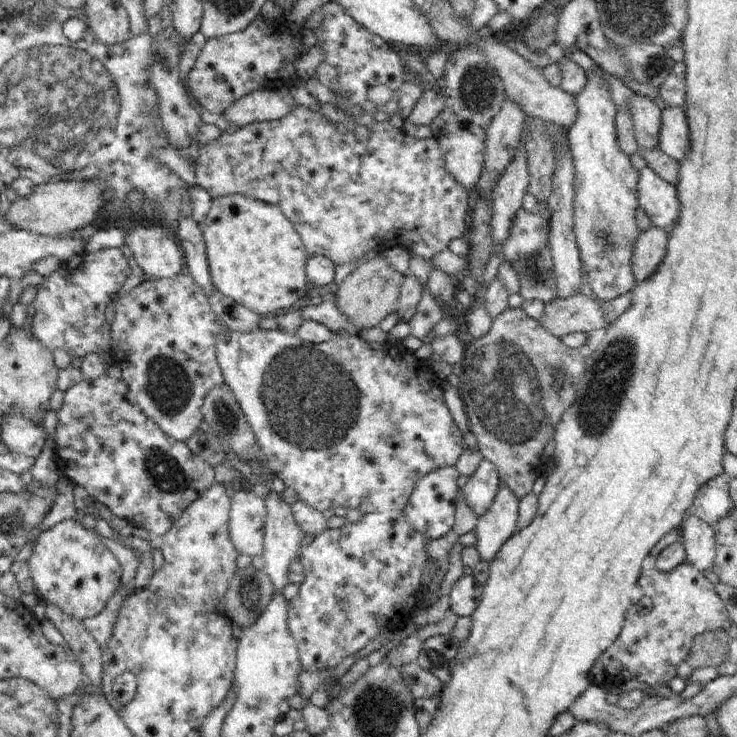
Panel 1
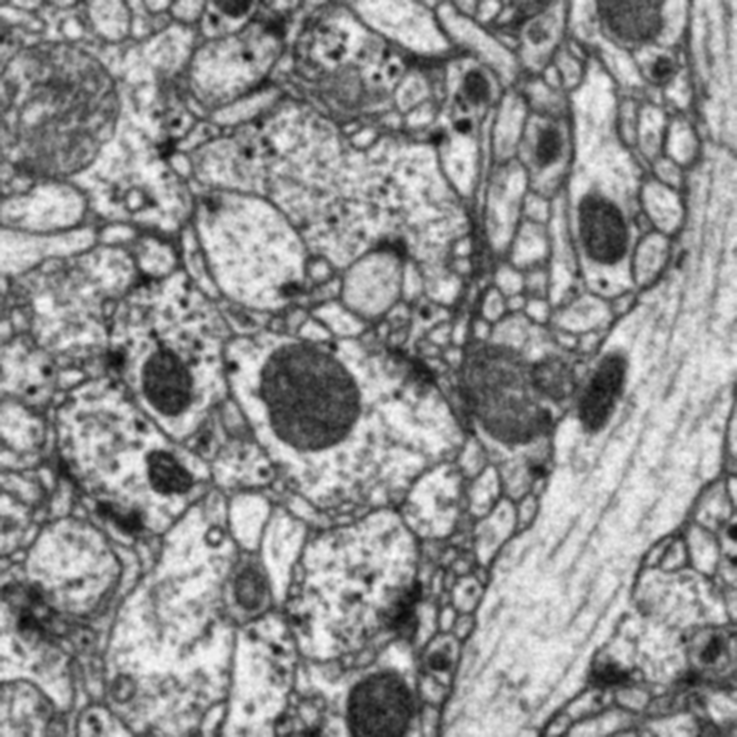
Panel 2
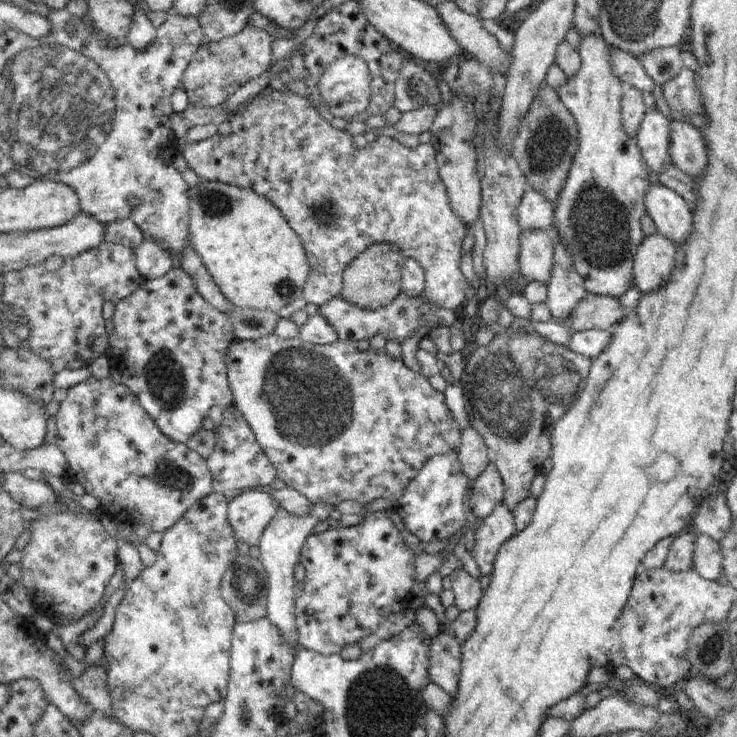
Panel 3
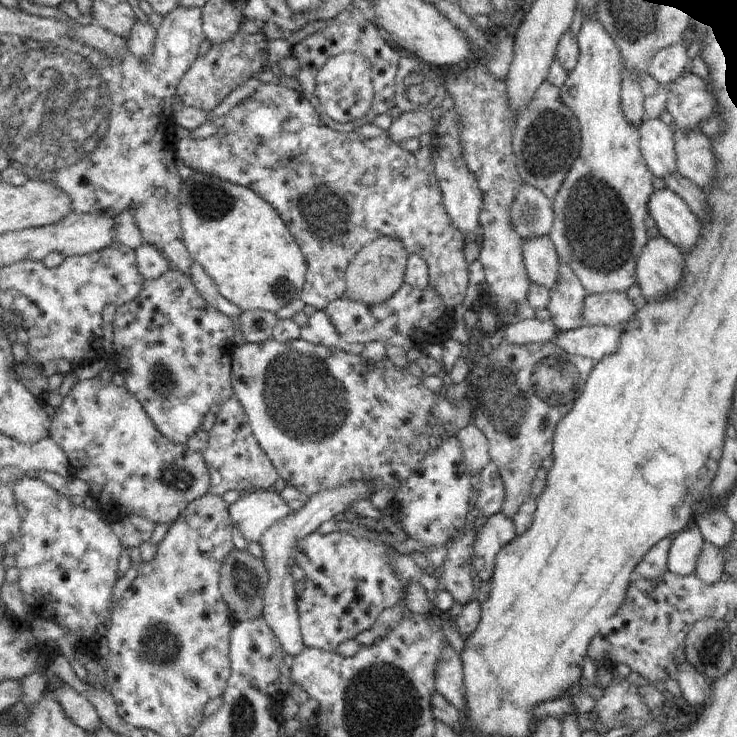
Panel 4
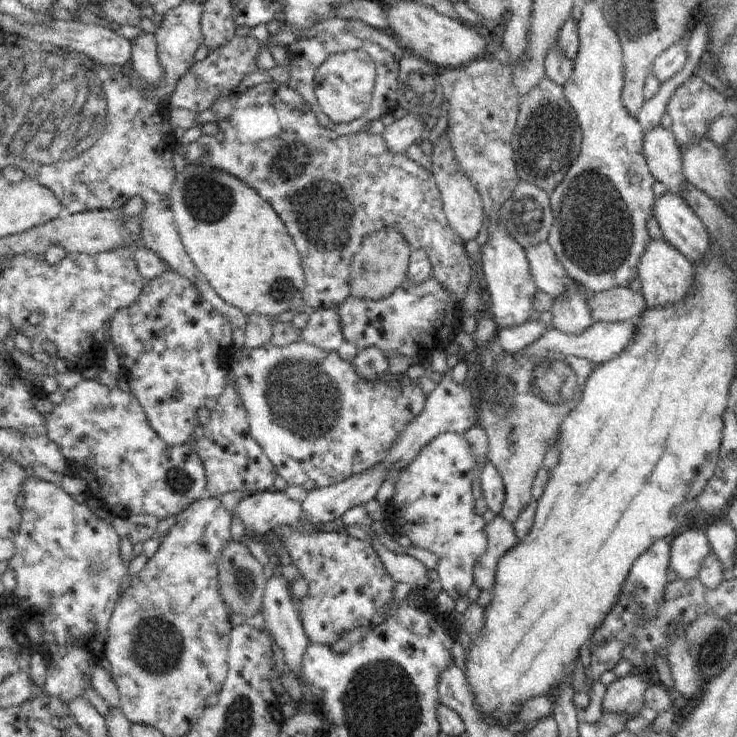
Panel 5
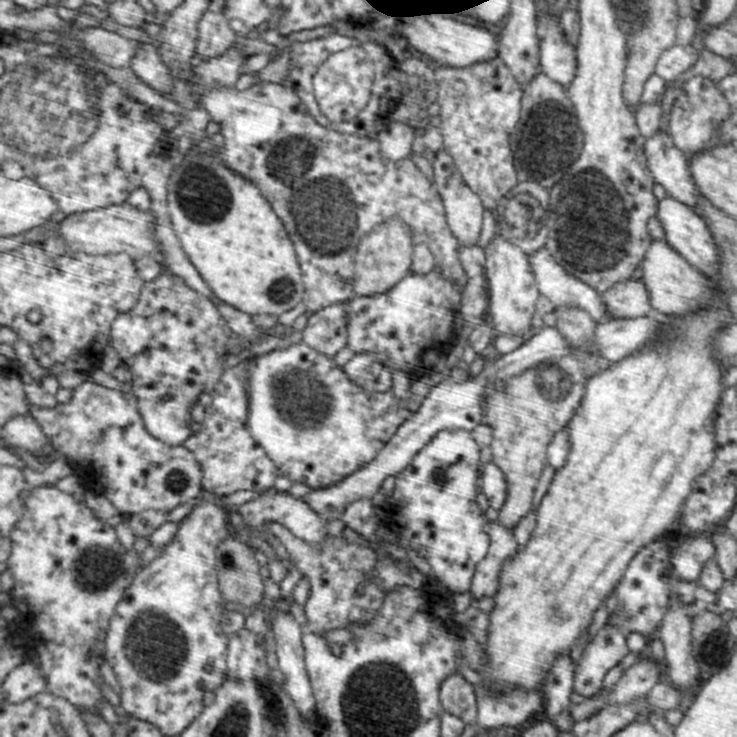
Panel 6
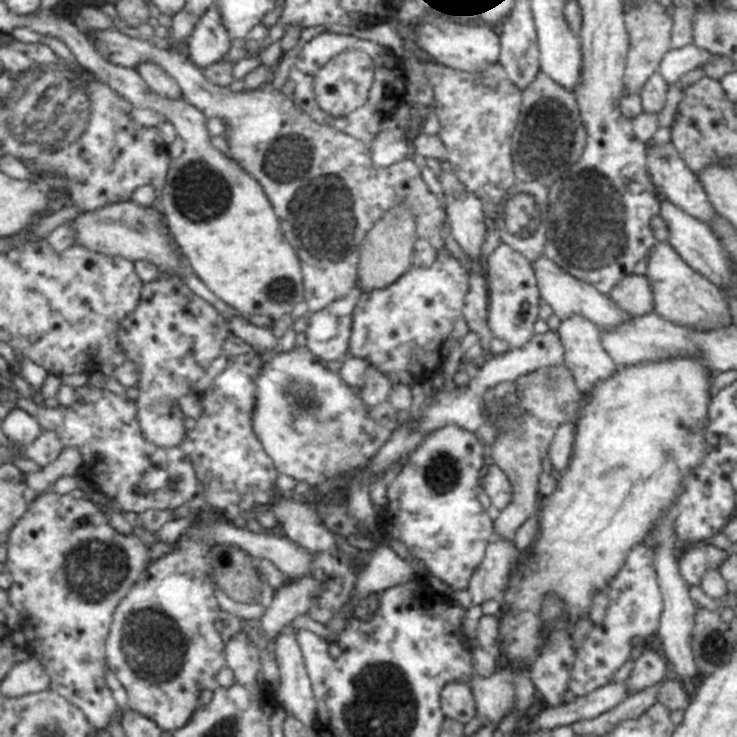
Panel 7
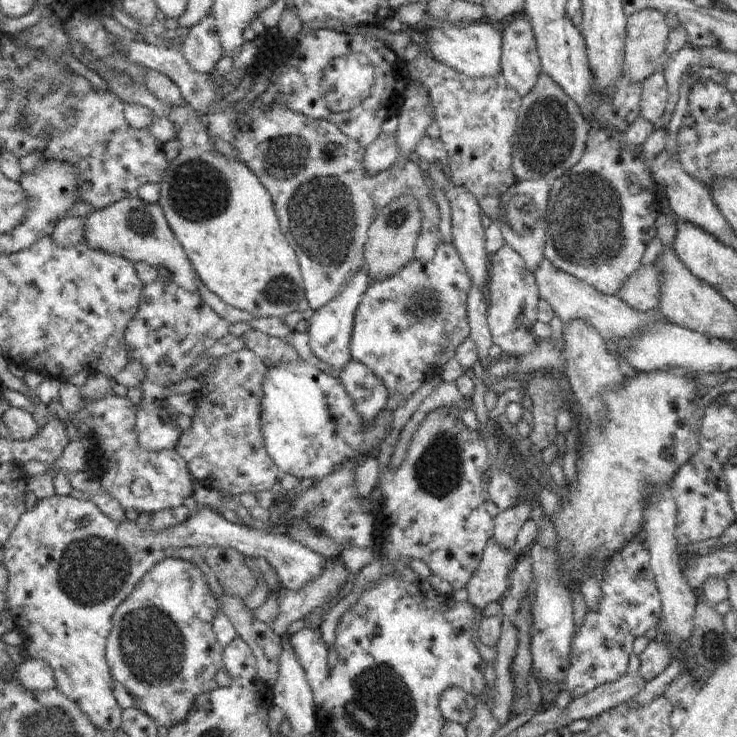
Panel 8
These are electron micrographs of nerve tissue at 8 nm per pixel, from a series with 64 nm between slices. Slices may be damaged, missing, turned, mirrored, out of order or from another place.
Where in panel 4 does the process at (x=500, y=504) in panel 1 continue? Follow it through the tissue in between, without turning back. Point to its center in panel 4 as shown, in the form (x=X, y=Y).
(x=499, y=531)

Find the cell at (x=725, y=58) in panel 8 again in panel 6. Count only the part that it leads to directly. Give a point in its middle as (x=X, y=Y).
(x=677, y=60)

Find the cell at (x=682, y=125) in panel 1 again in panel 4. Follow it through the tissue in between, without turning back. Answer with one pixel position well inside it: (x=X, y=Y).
(x=694, y=159)

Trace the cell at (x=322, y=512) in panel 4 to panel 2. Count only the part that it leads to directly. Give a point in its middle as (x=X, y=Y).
(x=285, y=537)

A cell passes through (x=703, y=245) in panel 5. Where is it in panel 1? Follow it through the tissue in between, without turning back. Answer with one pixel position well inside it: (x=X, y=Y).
(x=658, y=199)

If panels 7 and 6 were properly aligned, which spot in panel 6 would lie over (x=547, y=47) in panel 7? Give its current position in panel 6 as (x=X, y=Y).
(x=547, y=47)

